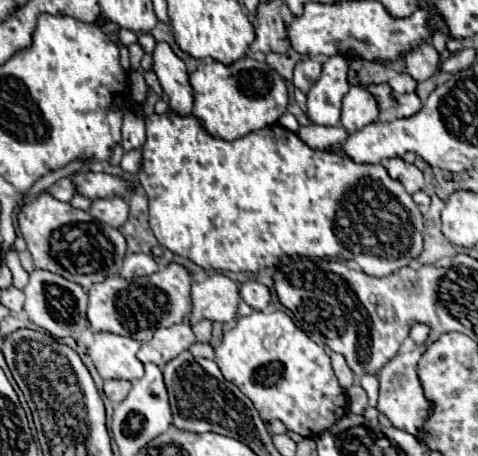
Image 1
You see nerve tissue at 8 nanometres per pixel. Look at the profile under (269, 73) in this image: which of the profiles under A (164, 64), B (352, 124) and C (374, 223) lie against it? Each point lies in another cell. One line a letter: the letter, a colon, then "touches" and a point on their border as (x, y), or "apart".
A: touches (192, 92)
B: apart
C: touches (228, 139)

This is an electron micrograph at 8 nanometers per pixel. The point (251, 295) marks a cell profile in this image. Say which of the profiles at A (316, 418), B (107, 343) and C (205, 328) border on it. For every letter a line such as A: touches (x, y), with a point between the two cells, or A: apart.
A: touches (261, 310)
B: apart
C: apart

